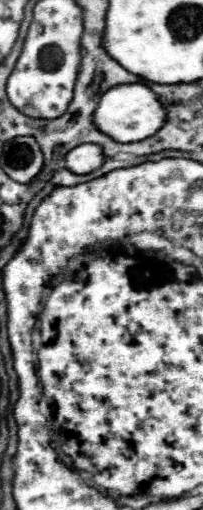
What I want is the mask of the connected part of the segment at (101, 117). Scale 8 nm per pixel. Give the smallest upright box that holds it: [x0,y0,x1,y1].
[95,85,167,143]

